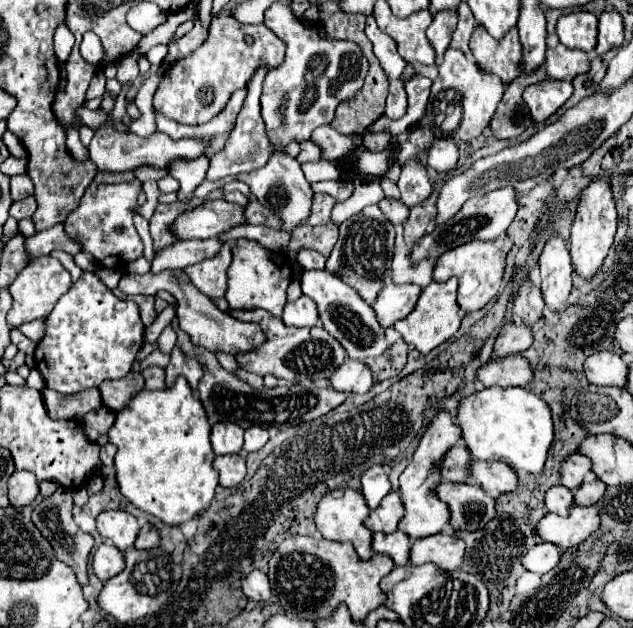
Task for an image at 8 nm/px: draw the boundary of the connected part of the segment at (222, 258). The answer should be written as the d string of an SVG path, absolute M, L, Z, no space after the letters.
M228 240L228 242L222 244L220 252L214 258L206 258L198 264L192 264L192 266L184 268L190 282L202 294L214 296L214 298L224 298L224 290L228 288L226 270L232 262L232 246L234 244L236 244L236 240Z

